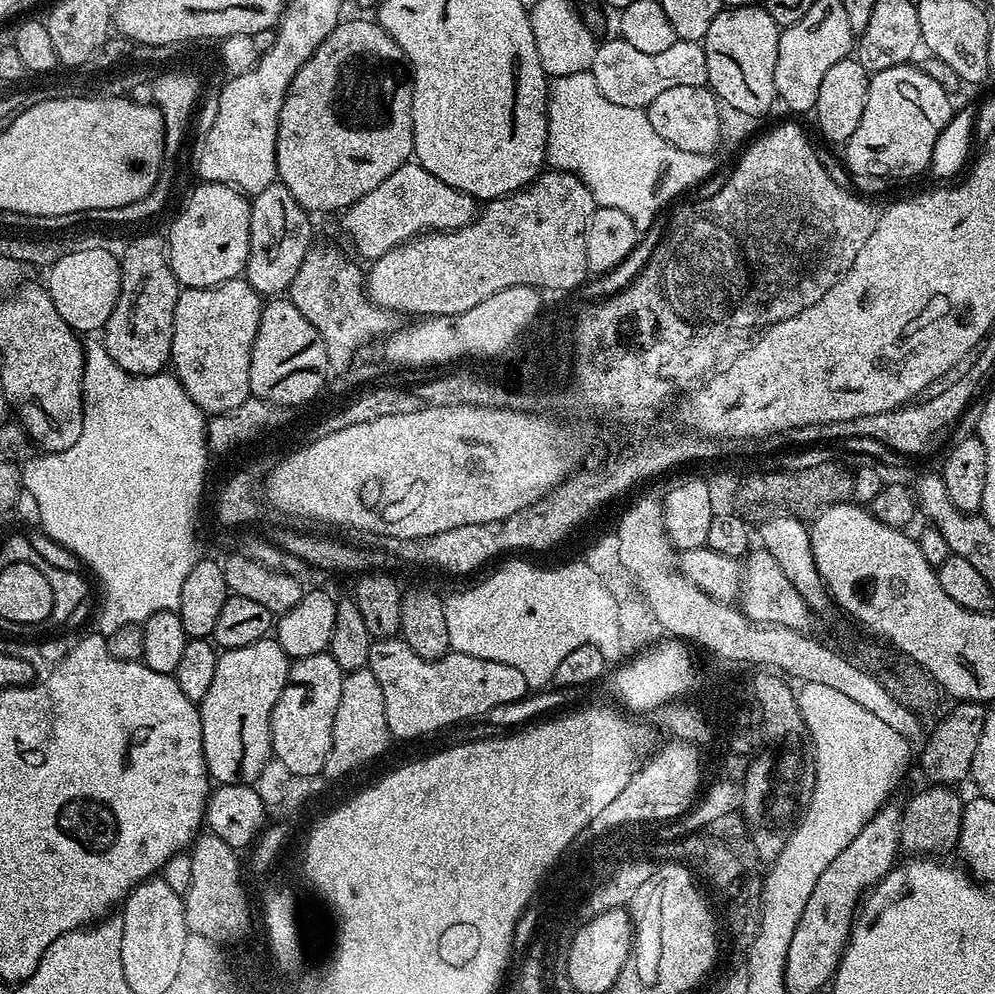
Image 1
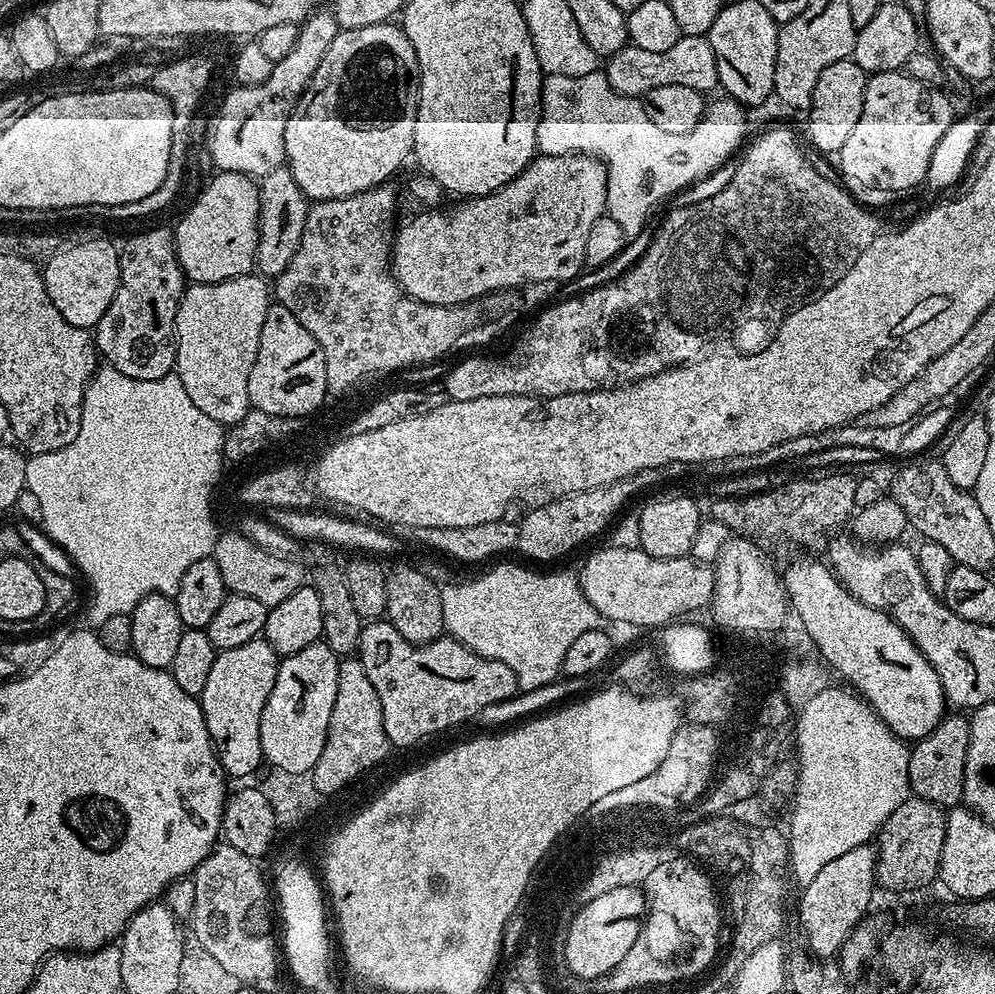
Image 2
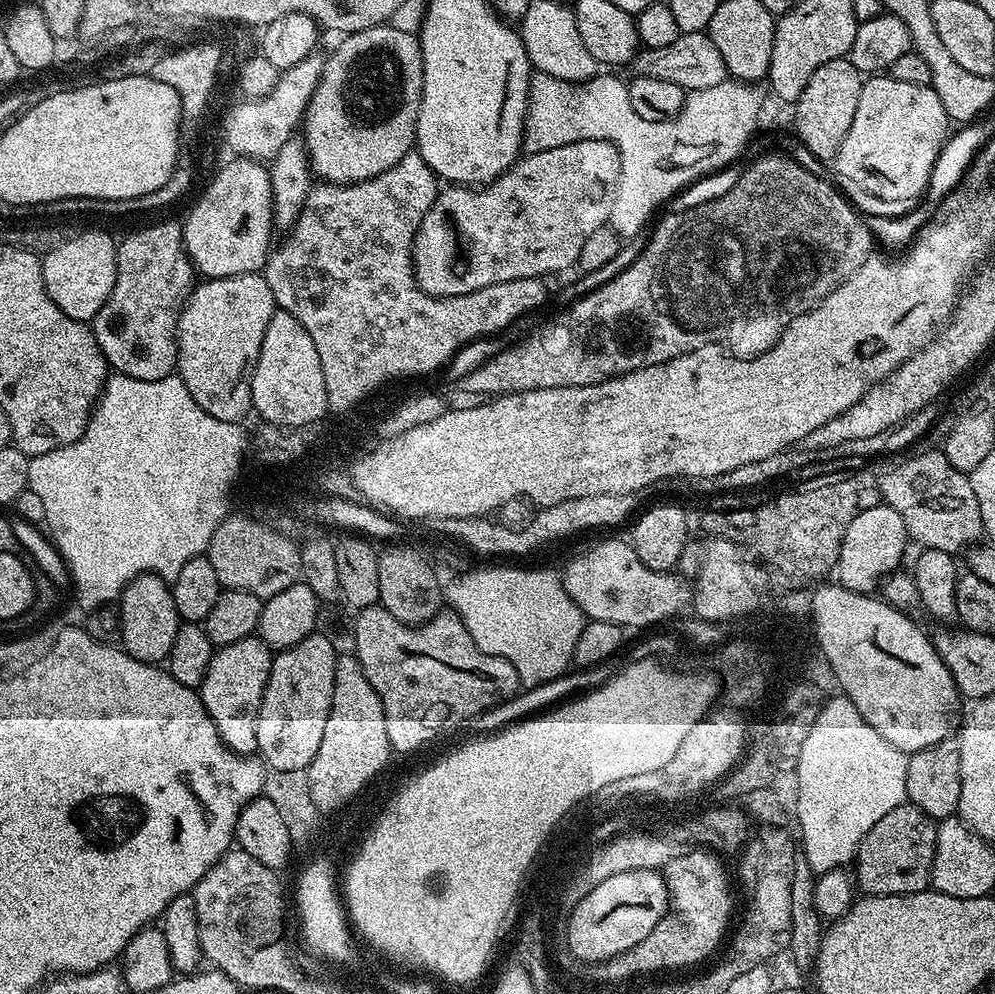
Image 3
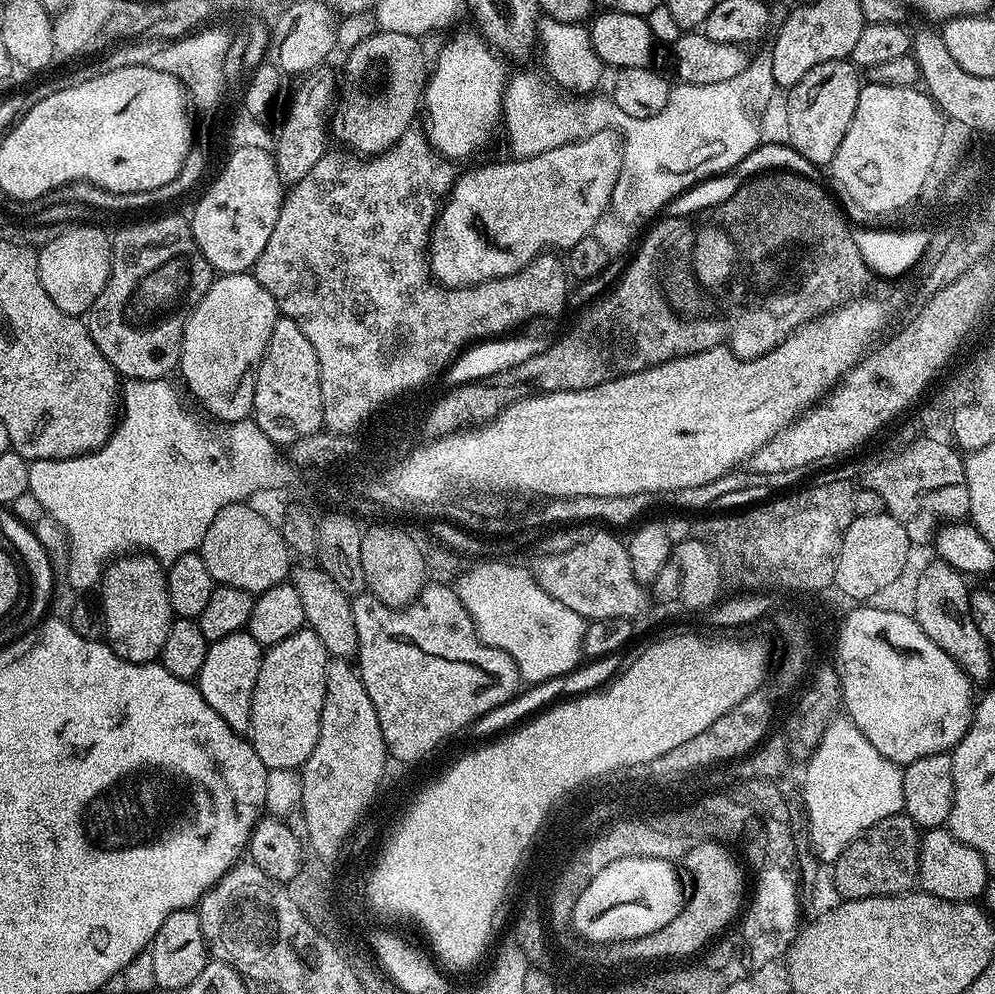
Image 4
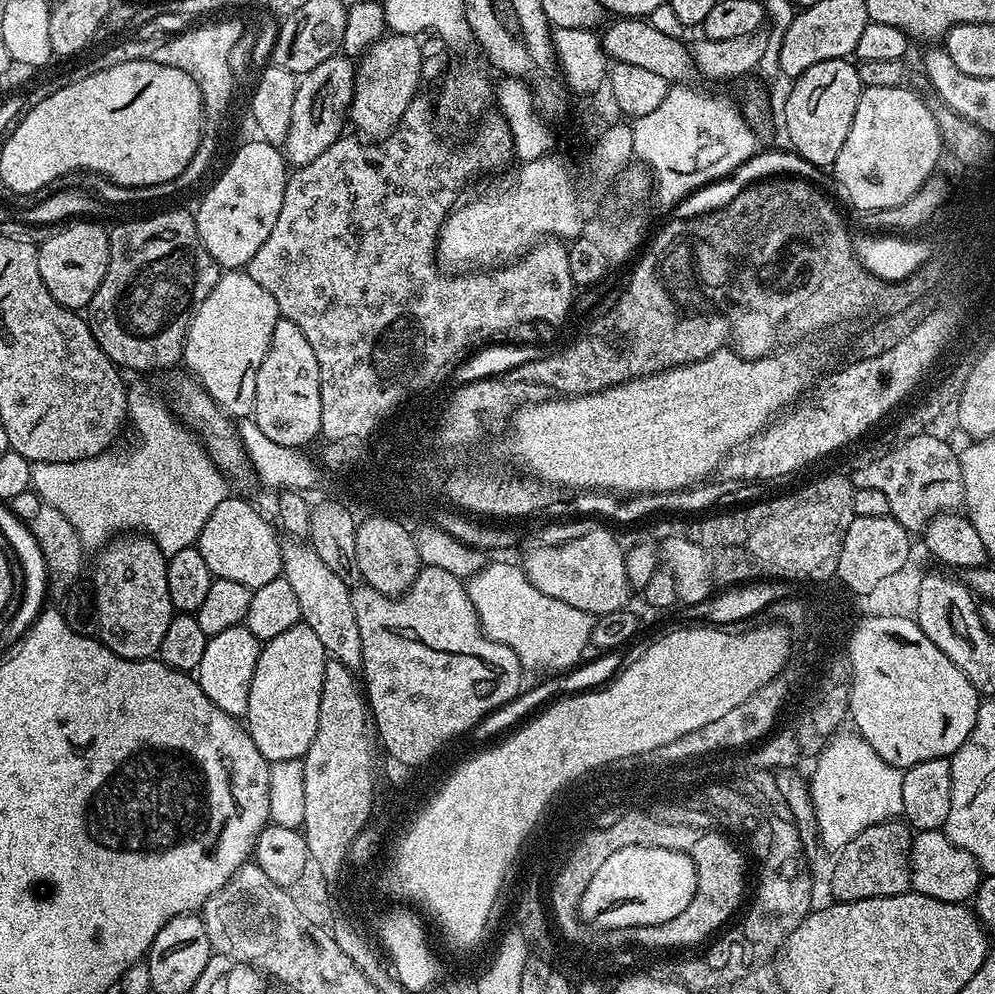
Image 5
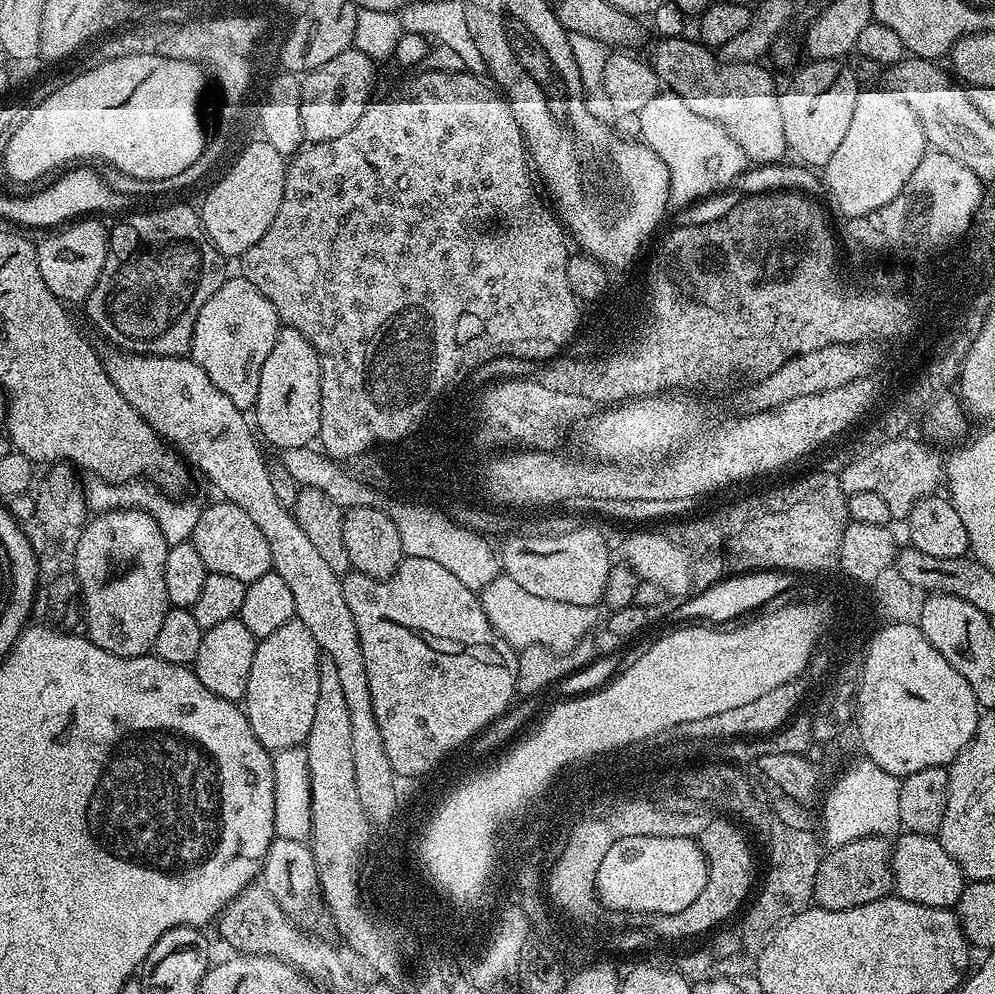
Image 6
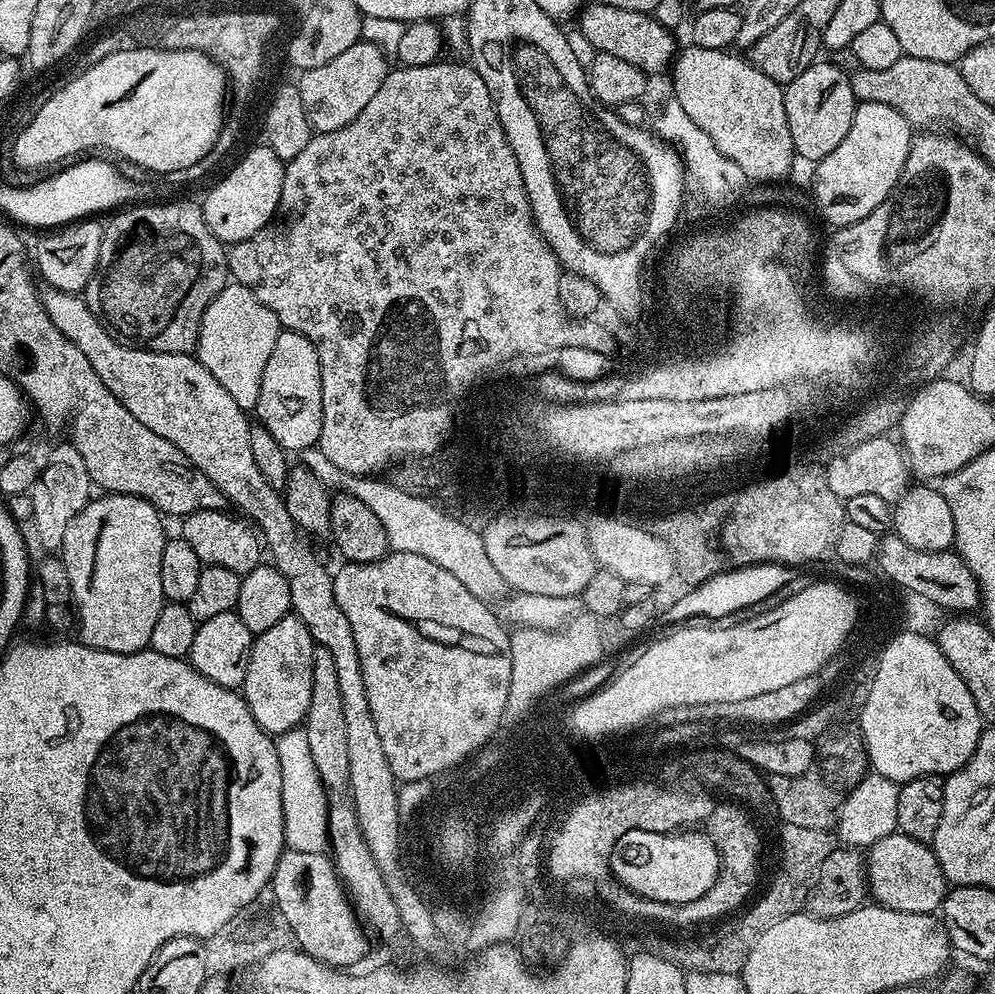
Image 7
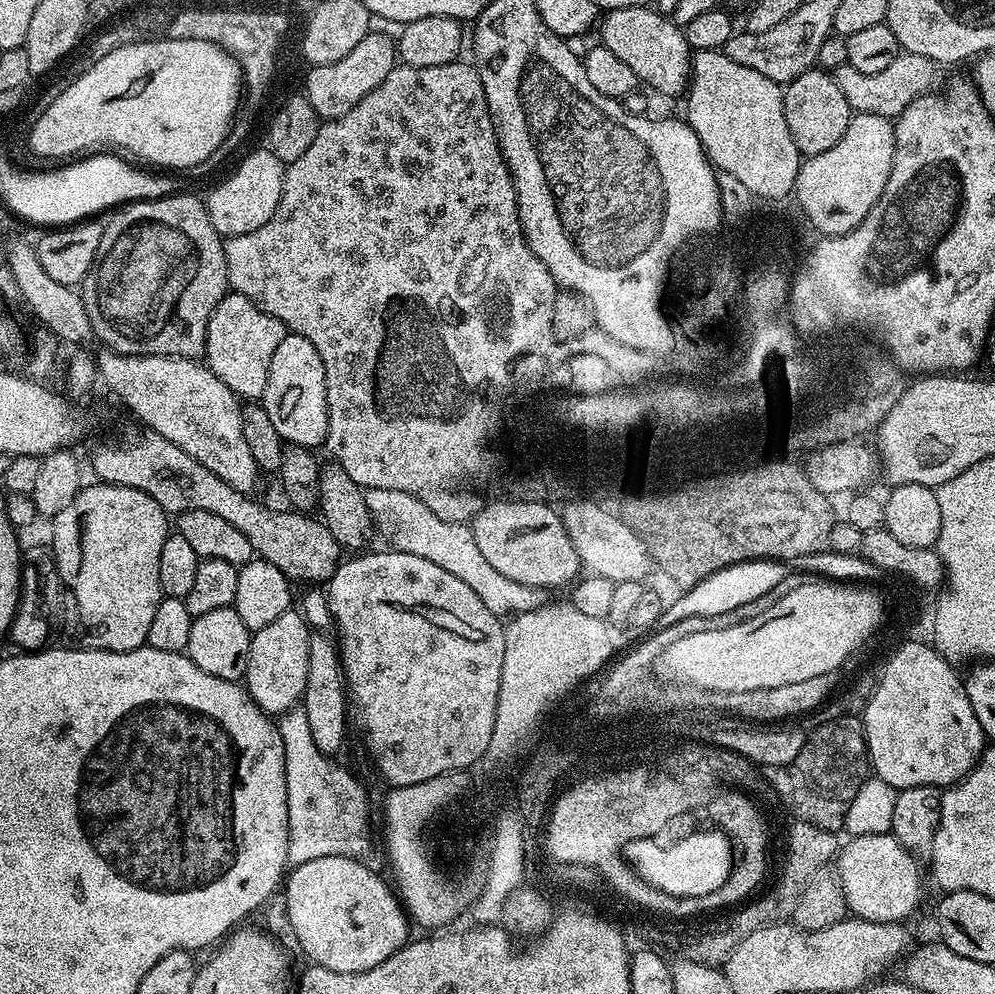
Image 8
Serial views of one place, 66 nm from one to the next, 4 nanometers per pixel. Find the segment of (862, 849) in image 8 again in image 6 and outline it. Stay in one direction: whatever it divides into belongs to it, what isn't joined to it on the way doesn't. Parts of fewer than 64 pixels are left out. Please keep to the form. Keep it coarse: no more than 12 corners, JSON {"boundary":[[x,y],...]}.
{"boundary":[[935,835],[892,844],[895,895],[955,909],[964,871]]}

